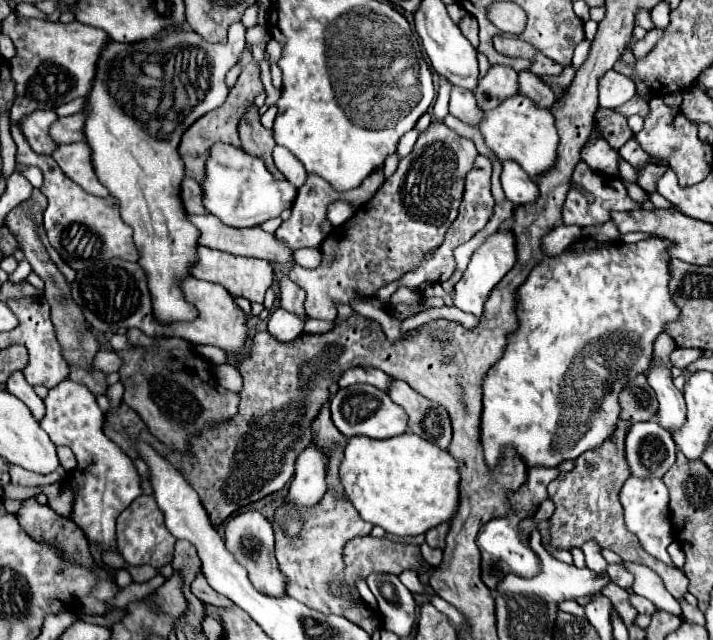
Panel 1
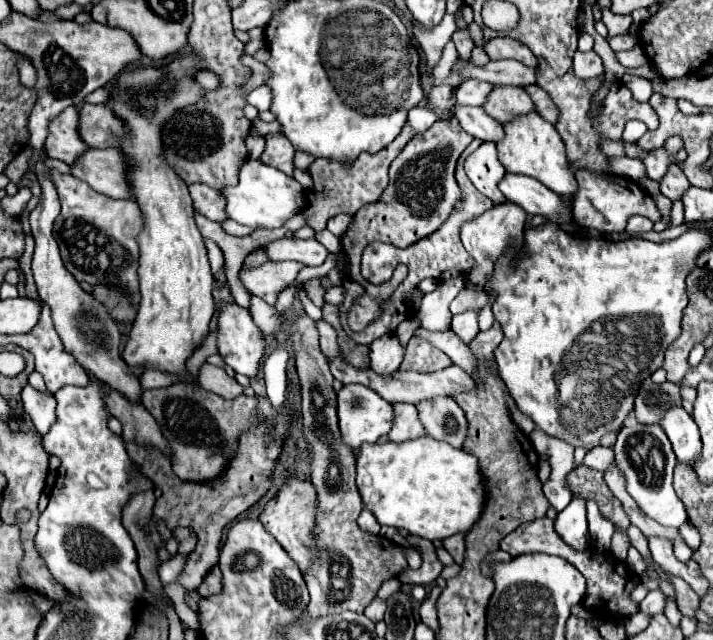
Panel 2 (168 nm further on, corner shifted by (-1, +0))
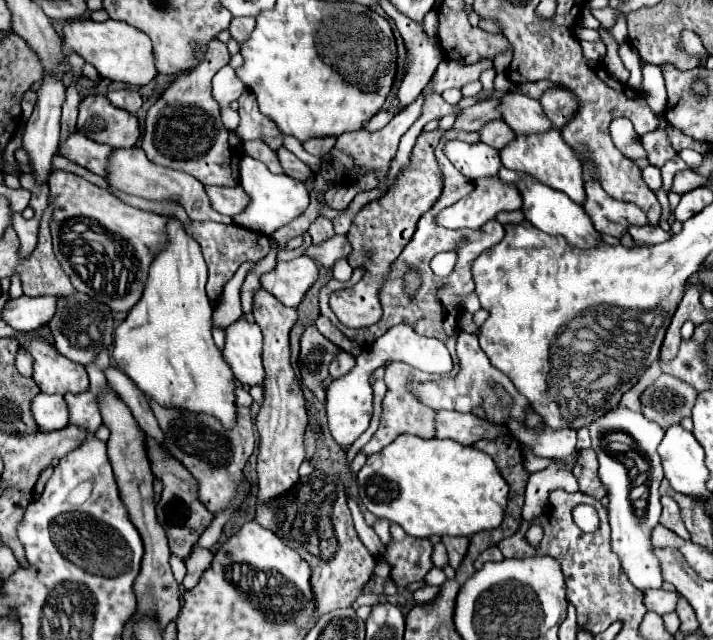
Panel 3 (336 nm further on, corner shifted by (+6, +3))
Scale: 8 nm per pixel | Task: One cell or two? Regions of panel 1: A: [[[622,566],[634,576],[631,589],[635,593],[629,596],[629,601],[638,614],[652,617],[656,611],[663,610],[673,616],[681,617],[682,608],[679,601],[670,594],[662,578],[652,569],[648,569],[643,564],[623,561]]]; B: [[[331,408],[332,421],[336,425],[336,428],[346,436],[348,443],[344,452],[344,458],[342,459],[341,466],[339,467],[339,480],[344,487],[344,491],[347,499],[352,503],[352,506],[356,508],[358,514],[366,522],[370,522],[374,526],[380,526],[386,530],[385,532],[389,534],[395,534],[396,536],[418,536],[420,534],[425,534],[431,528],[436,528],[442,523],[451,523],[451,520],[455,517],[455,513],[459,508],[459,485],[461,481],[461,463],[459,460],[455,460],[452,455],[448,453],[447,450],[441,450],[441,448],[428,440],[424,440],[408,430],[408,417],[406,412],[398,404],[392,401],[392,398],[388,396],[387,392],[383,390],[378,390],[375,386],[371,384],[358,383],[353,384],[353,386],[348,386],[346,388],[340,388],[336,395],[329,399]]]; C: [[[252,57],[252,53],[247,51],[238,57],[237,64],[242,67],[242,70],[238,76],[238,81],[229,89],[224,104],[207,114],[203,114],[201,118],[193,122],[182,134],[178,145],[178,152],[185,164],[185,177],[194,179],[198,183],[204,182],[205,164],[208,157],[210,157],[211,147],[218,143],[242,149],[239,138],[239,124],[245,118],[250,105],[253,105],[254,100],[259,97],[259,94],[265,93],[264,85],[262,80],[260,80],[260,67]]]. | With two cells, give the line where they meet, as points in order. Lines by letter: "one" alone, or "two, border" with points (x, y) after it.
A: two, border (634, 593), (645, 596), (657, 610)
B: two, border (407, 431), (387, 438), (361, 435), (349, 438)
C: one

